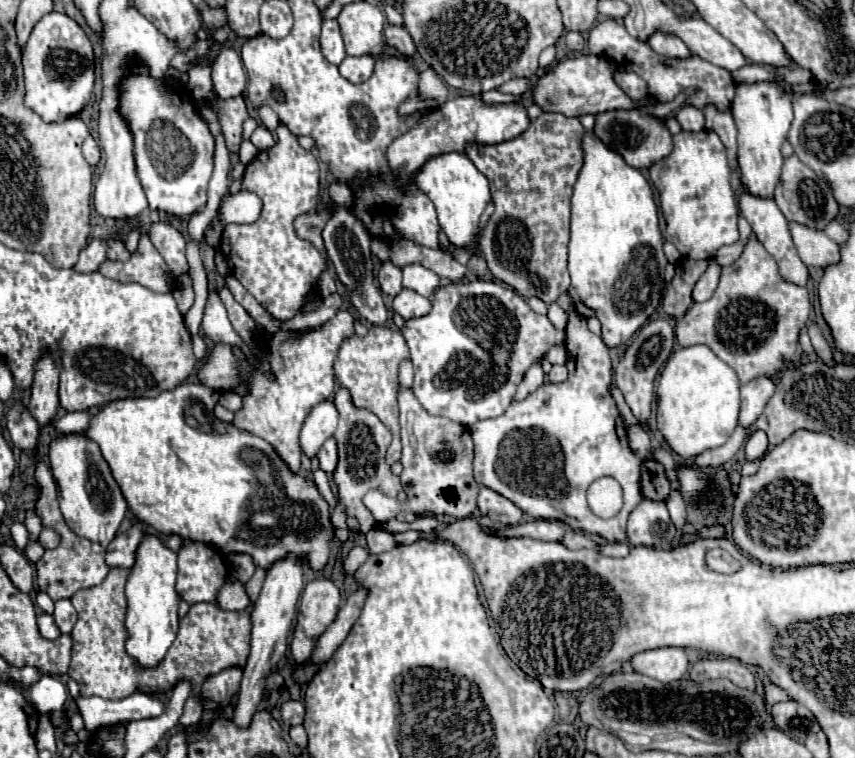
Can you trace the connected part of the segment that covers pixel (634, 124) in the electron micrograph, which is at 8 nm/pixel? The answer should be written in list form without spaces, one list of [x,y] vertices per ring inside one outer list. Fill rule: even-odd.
[[[608,110],[598,114],[594,134],[606,146],[610,146],[612,150],[618,150],[626,160],[626,164],[638,170],[650,168],[652,164],[656,164],[658,160],[666,158],[672,152],[672,134],[664,126],[664,122],[650,114],[642,114],[638,110]]]

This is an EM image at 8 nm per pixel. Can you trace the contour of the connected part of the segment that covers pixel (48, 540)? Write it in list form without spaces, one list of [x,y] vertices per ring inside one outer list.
[[[42,528],[38,542],[42,548],[56,548],[60,544],[60,536],[52,528]]]

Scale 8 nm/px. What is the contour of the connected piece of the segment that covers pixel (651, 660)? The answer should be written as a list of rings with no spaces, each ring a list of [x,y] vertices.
[[[656,648],[632,656],[630,664],[636,672],[646,674],[654,680],[674,682],[686,674],[690,660],[684,648]]]

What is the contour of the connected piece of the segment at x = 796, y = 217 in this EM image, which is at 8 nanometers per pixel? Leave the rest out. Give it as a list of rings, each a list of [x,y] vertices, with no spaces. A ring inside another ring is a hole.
[[[790,156],[784,160],[780,184],[776,186],[774,200],[778,208],[784,212],[788,222],[796,222],[808,228],[818,228],[824,230],[826,224],[836,220],[838,216],[838,204],[830,192],[830,186],[826,180],[822,180],[816,172],[812,172],[806,164],[802,164],[796,156]]]

